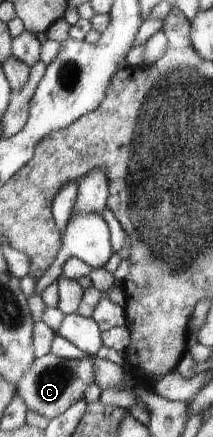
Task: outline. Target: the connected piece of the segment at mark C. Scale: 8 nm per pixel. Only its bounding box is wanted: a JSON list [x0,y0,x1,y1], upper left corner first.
[16,354,97,421]

